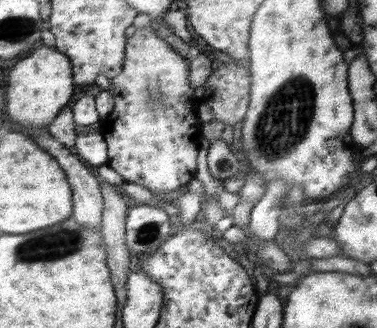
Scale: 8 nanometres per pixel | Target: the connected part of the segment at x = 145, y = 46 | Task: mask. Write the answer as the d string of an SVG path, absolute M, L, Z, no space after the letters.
M141 27L129 37L124 71L111 79L111 96L114 109L101 121L99 132L107 143L105 165L116 170L127 182L148 188L151 192L173 192L195 178L197 174L197 150L201 146L201 124L191 116L193 87L189 83L187 59L182 57L168 42L161 40L153 30Z

